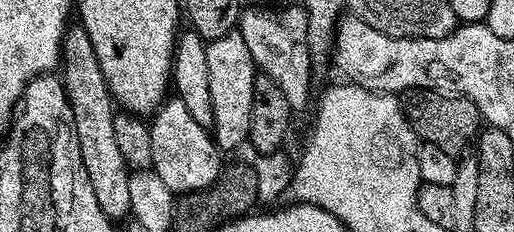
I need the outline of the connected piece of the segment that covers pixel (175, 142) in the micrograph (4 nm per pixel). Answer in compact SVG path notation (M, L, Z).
M176 97L166 98L165 102L157 108L149 123L151 133L151 157L153 166L151 170L174 193L188 193L207 189L221 175L223 166L222 152L219 150L210 128L199 125L187 113L183 101Z

